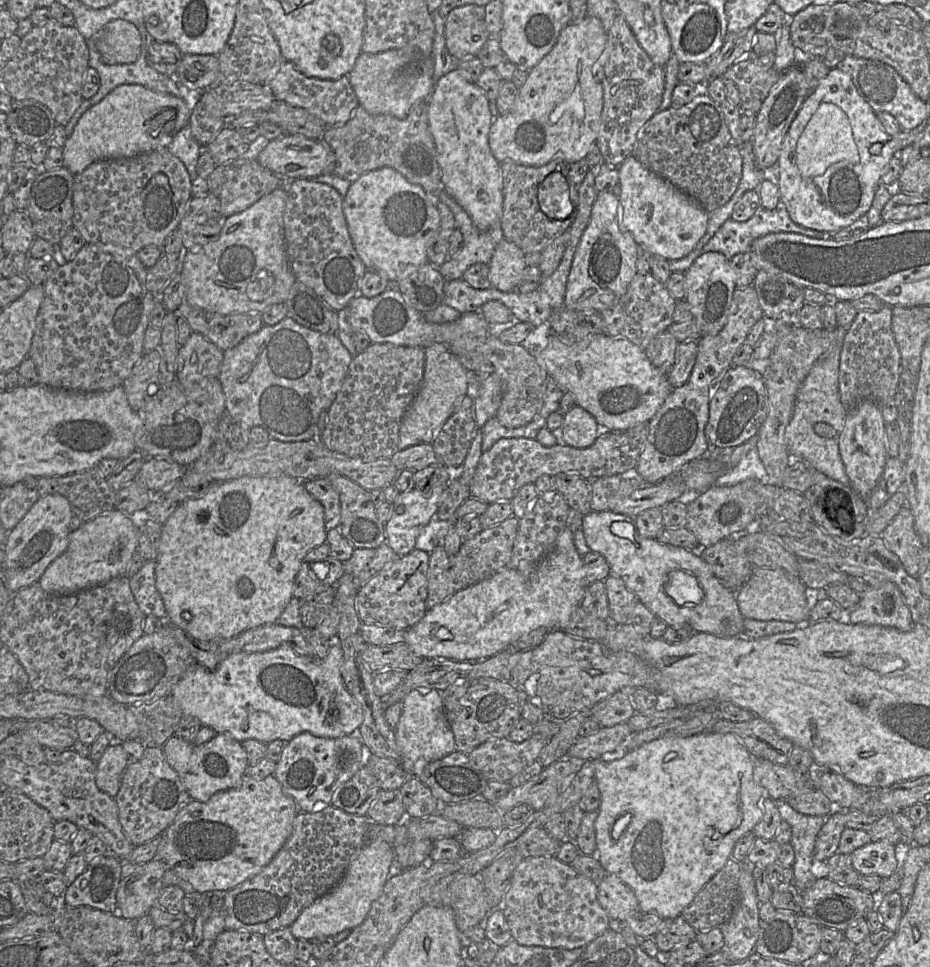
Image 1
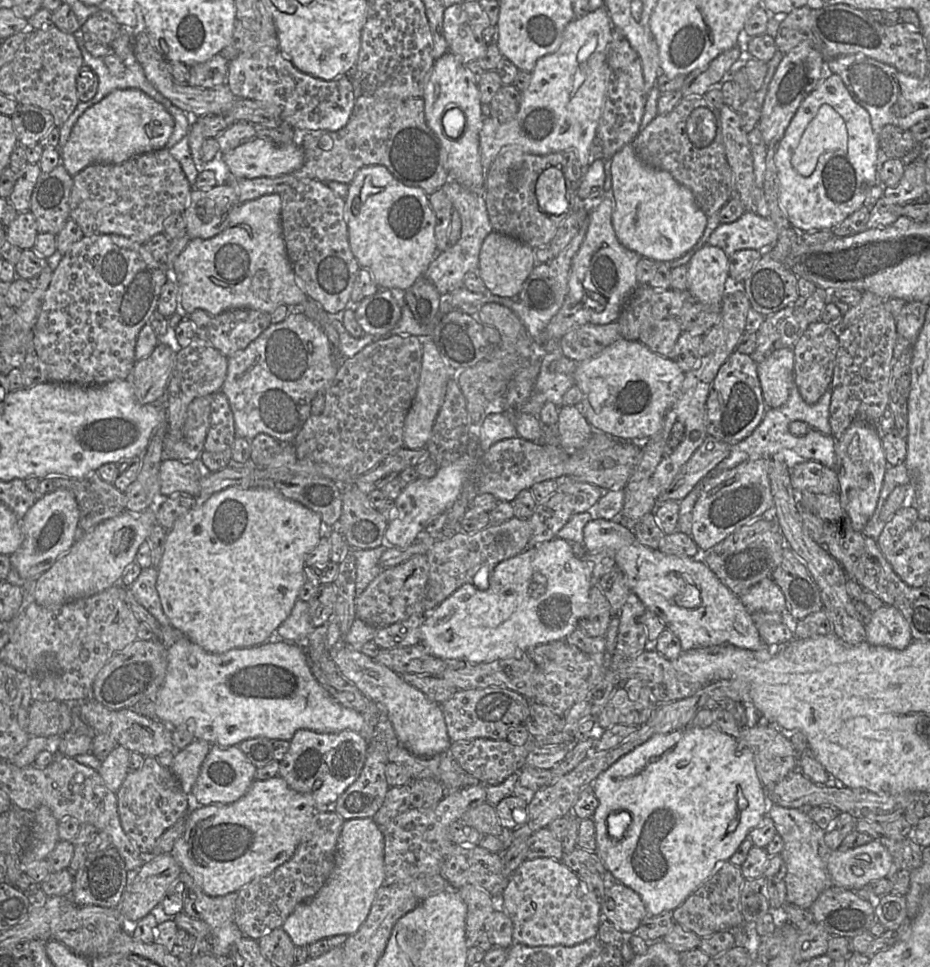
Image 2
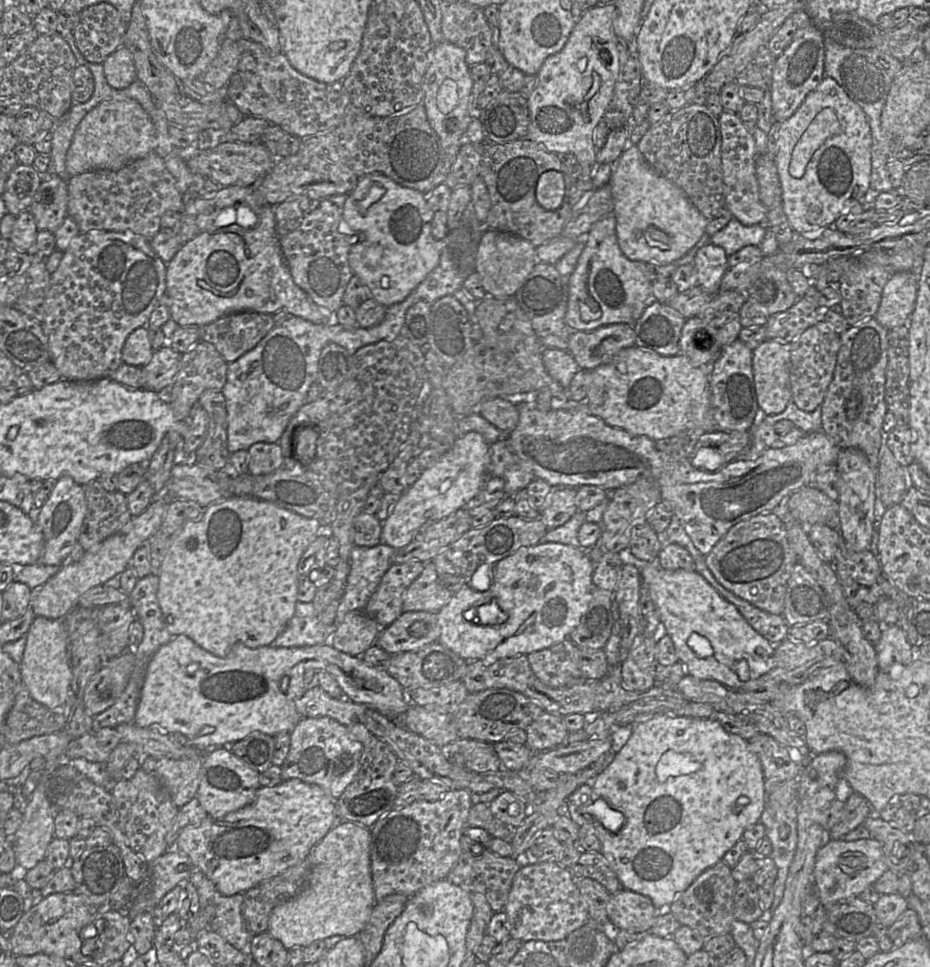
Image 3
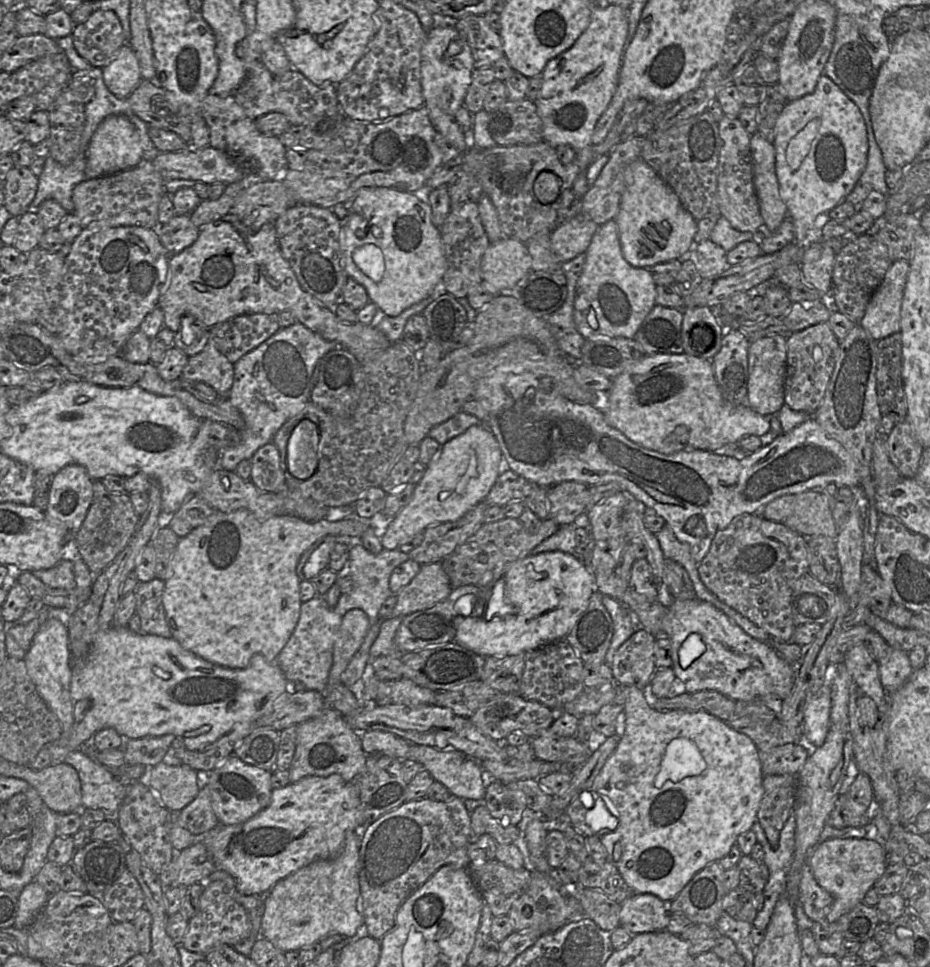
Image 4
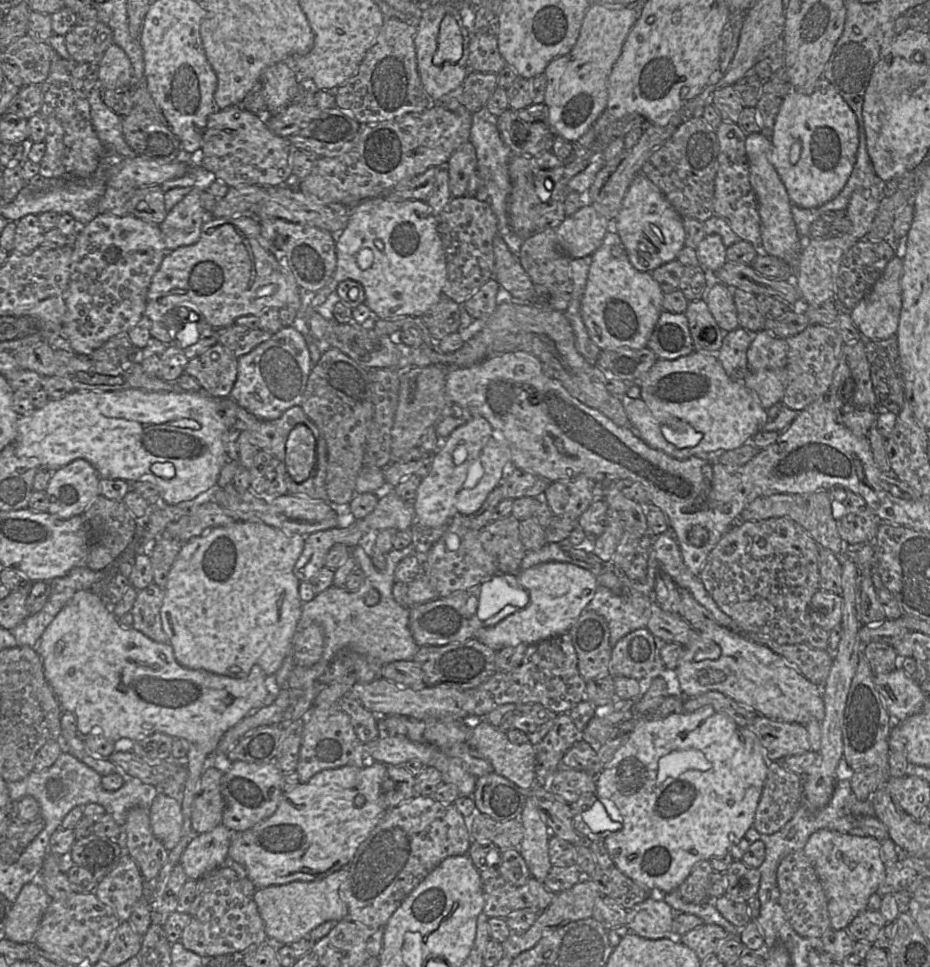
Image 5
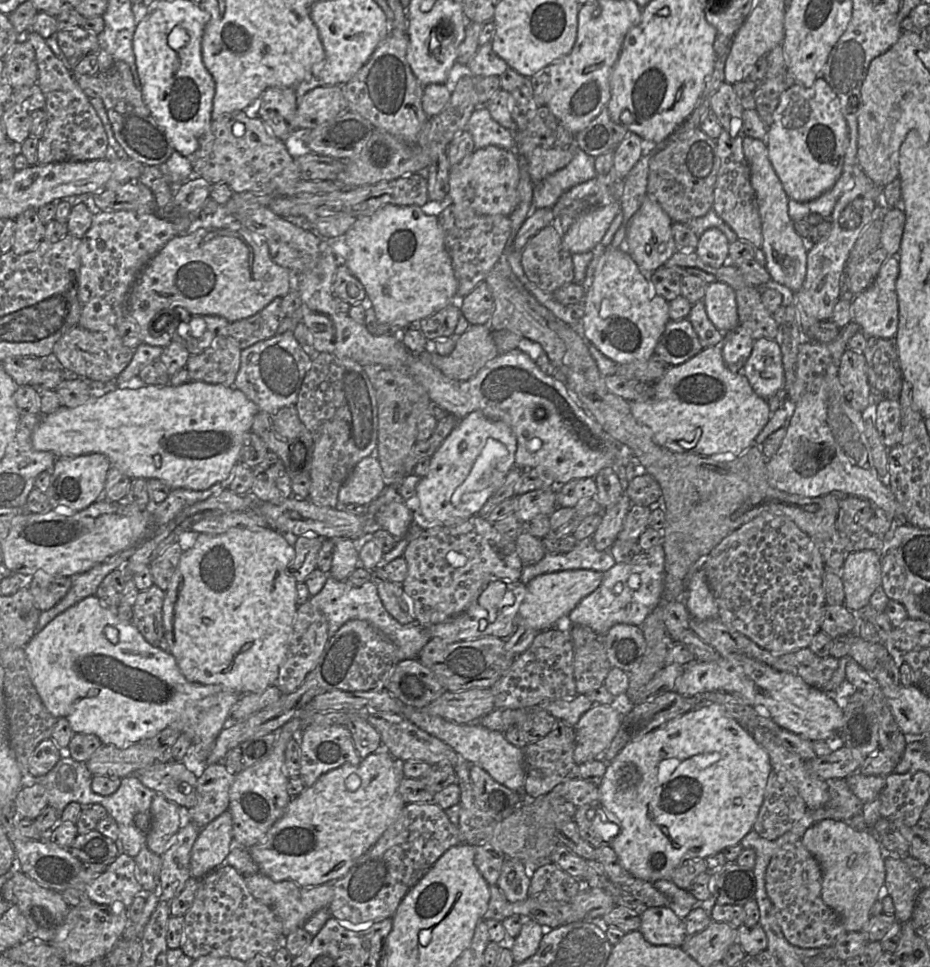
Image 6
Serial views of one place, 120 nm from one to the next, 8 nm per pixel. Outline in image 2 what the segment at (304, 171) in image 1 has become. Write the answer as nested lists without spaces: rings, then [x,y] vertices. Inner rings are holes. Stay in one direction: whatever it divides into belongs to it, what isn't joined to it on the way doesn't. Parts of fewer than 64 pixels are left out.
[[[255,137],[222,155],[222,160],[236,178],[276,177],[299,170],[304,151],[296,142],[278,145]]]

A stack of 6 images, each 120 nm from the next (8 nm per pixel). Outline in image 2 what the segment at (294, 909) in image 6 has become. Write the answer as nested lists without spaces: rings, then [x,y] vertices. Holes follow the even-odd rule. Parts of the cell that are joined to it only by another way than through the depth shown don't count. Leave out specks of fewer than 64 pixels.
[[[373,818],[345,820],[329,878],[314,897],[295,908],[281,927],[296,947],[309,946],[321,939],[341,934],[351,935],[358,931],[385,879],[384,846],[382,828]]]

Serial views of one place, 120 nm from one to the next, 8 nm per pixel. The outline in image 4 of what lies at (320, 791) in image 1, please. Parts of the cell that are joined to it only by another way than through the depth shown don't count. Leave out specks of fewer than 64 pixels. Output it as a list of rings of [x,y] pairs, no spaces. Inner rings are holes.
[[[325,697],[326,708],[315,717],[297,725],[294,757],[289,770],[290,783],[307,776],[327,777],[339,774],[351,782],[365,767],[367,754],[362,749],[360,733],[354,731],[344,716]]]

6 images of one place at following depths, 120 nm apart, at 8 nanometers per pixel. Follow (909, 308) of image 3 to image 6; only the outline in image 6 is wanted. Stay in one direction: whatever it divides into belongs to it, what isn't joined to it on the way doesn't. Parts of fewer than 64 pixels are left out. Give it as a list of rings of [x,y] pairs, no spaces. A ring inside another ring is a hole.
[[[889,256],[881,265],[872,284],[856,295],[851,302],[852,320],[860,326],[866,337],[894,338],[898,330],[898,297],[896,280],[899,274],[899,261]]]

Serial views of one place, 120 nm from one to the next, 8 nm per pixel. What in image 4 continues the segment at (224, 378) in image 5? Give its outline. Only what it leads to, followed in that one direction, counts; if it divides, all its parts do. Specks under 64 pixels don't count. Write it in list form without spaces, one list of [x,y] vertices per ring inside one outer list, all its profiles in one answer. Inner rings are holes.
[[[209,342],[204,349],[192,356],[182,370],[181,378],[189,382],[204,382],[214,388],[219,396],[227,396],[234,380],[234,364],[217,347]]]

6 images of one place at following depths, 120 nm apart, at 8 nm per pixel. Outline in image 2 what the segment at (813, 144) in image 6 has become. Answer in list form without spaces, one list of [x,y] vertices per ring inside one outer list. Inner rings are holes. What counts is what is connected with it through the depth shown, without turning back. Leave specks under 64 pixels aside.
[[[825,74],[808,94],[791,119],[777,144],[775,164],[780,181],[780,204],[791,225],[806,232],[832,230],[864,205],[870,190],[878,182],[879,135],[873,132],[870,115],[856,103],[838,74]],[[823,104],[829,104],[843,118],[848,134],[847,147],[823,153],[813,173],[804,177],[792,165],[792,156],[808,124]]]

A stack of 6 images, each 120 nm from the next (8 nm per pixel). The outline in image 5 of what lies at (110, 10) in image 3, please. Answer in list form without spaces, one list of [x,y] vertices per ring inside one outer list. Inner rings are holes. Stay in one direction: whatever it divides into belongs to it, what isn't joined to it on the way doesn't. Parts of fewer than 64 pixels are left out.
[[[101,21],[89,25],[75,24],[65,35],[65,45],[75,62],[99,64],[106,49],[113,43],[113,33]]]

